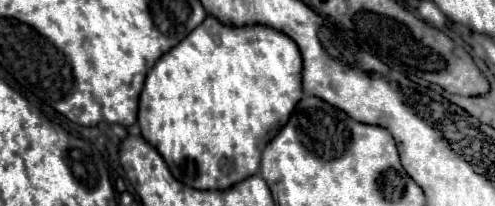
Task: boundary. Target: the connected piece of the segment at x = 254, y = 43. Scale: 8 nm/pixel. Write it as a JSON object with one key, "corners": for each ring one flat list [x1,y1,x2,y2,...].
{"corners":[[208,16,198,28,194,28,180,44,176,44,172,50,168,50,164,56,160,56,160,60,156,60,156,64,152,66,152,70,148,72,146,80,144,80,144,88,140,94,140,106,138,106,138,126,142,130,142,138,146,142,150,142,166,160,170,172,174,174,176,180,180,180,186,186,198,188,198,190,224,190,230,188,232,184,252,176,258,172,260,166,260,154,264,150,264,144,274,138,274,134,280,130,280,126,284,126,288,122,290,112,294,110,296,102,302,98,302,58,300,58,300,50,294,44,294,40,290,40,284,32,278,32,274,28,268,28,264,24,254,24,254,26,232,26,232,24,224,24,214,16]]}

